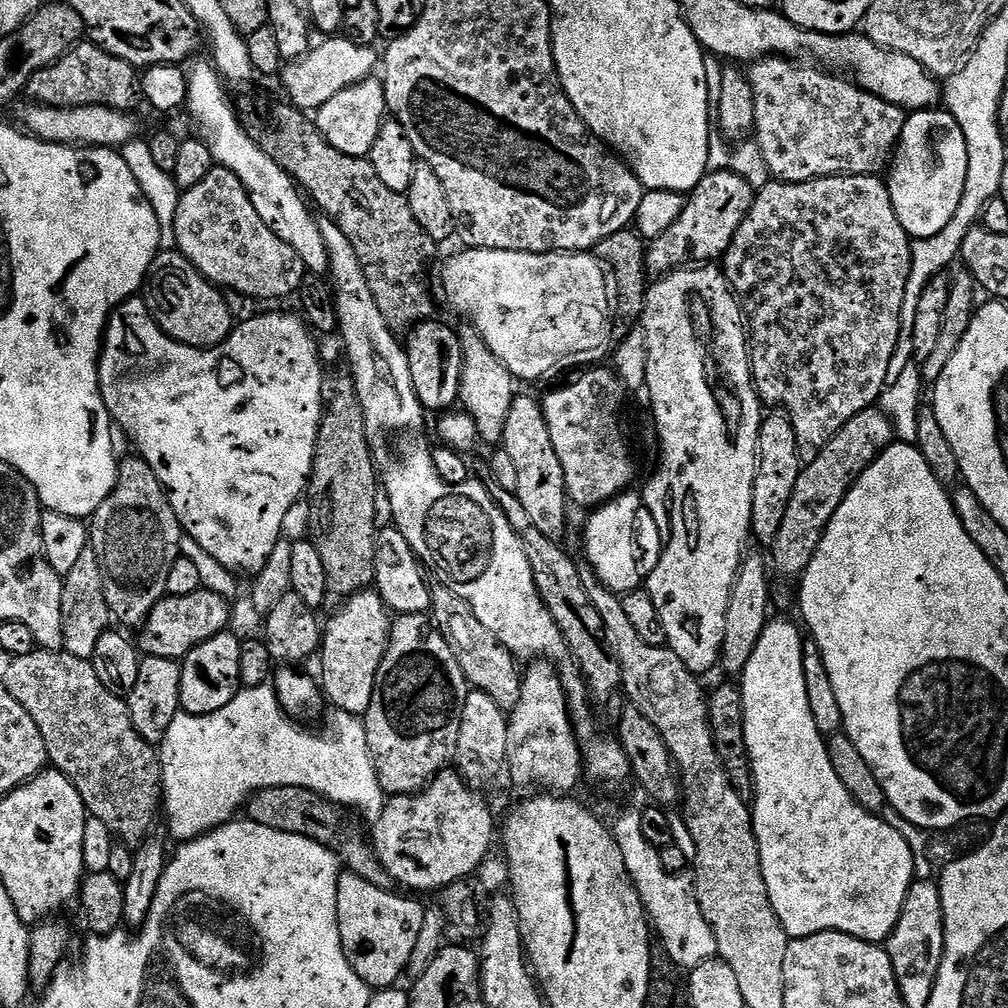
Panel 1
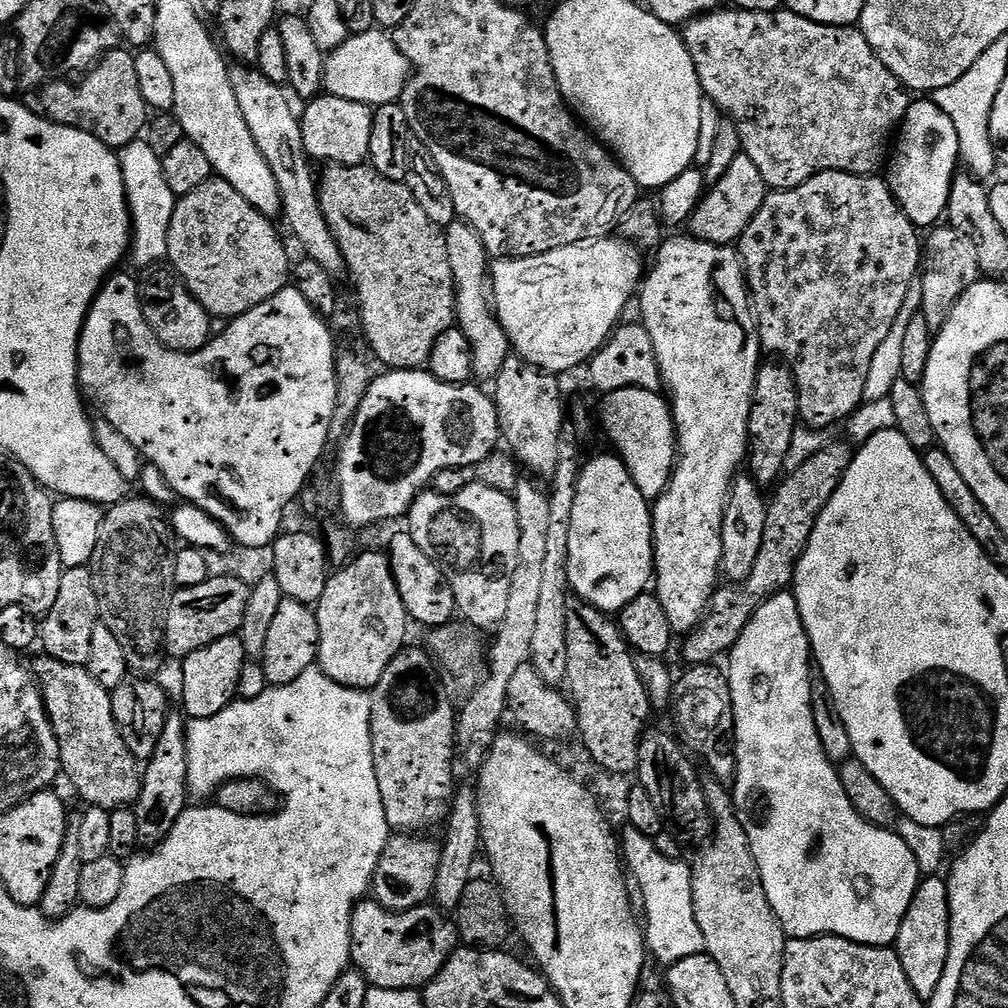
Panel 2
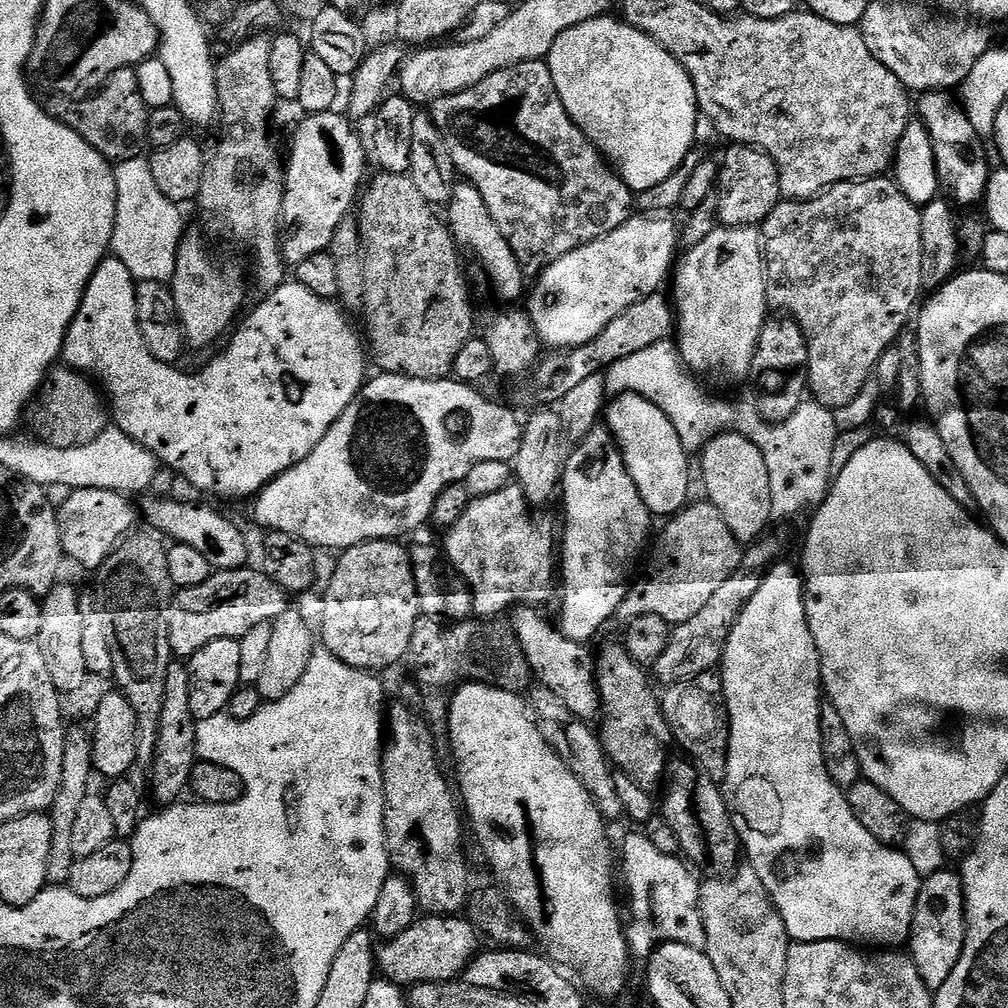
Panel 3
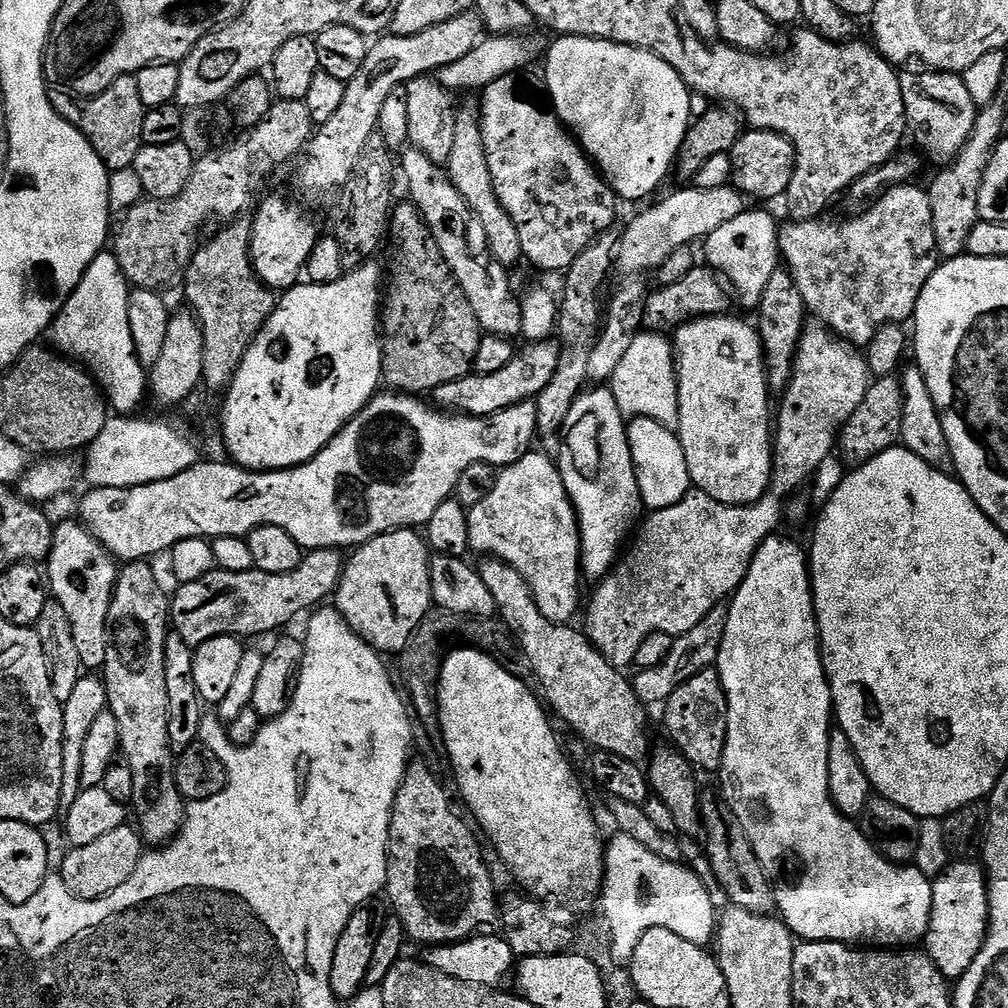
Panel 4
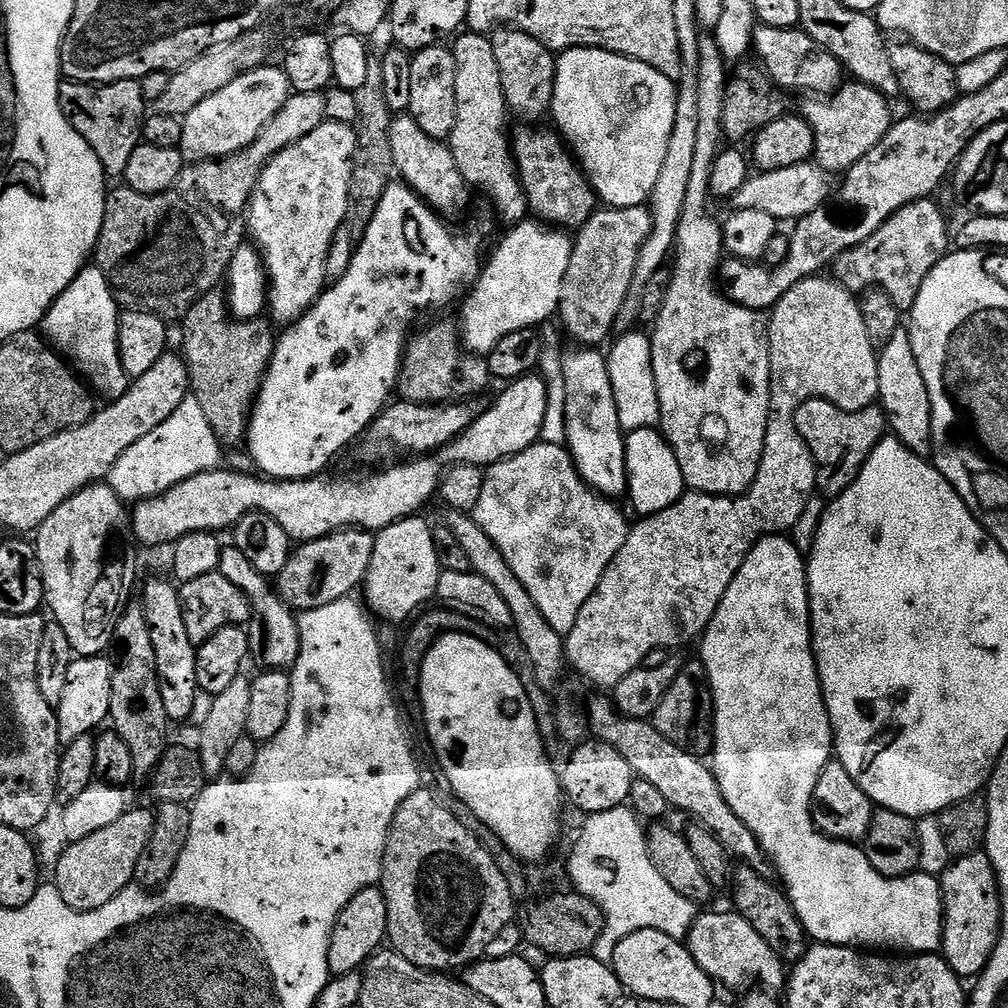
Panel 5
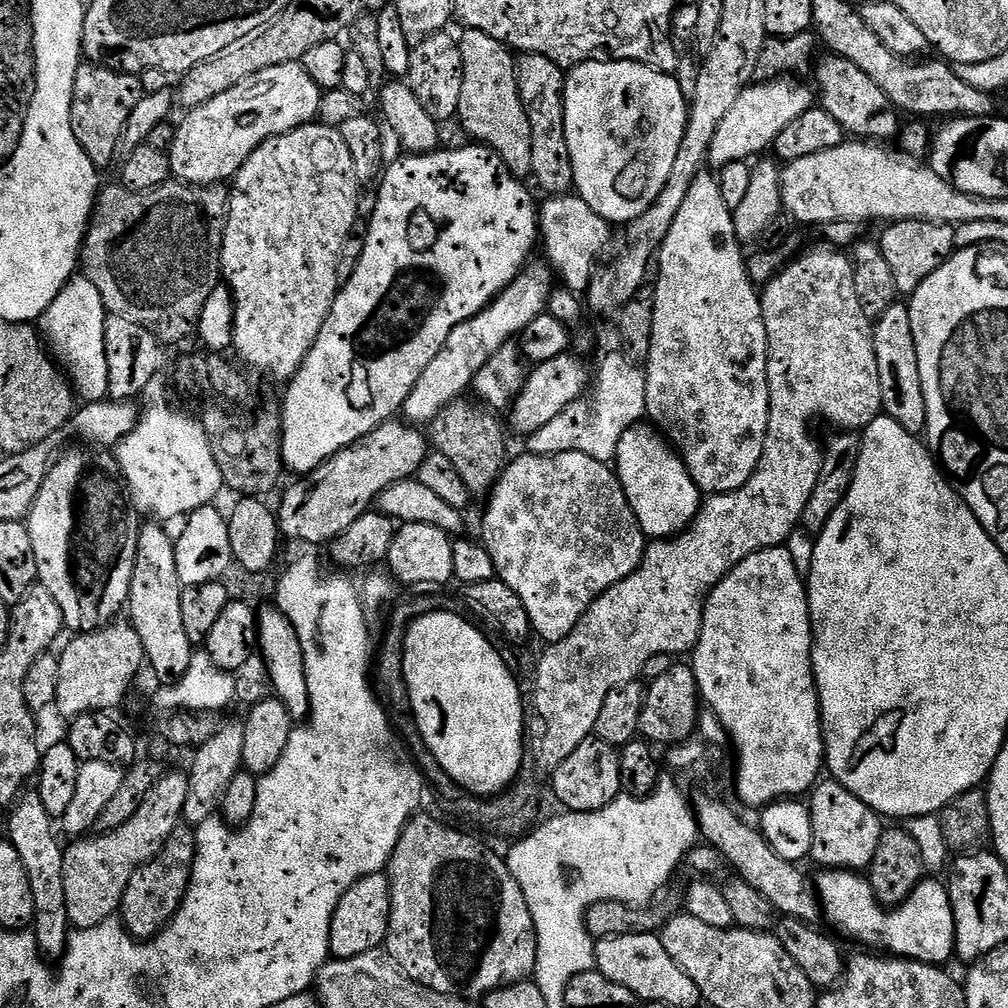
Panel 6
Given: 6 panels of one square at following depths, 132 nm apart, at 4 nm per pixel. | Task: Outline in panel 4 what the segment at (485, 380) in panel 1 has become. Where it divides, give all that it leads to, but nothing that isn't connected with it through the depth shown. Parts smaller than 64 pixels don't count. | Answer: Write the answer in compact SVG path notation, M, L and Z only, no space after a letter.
M461 107L456 113L456 122L454 146L446 165L450 182L454 182L454 186L458 186L458 194L462 194L462 198L466 198L466 202L470 206L470 210L474 210L478 222L482 222L482 230L486 230L486 242L490 246L492 257L499 264L505 266L521 263L524 260L524 251L522 242L518 239L518 226L514 222L514 218L510 218L510 214L506 214L502 202L498 202L498 194L494 190L494 182L490 178L490 166L486 162L477 109Z

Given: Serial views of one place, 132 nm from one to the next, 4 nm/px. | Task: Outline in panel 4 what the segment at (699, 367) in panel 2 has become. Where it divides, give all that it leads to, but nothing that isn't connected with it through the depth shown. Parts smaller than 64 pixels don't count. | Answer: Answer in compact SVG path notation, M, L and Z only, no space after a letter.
M746 210L731 222L718 226L702 244L707 267L712 268L734 289L738 304L744 308L759 309L762 290L770 282L770 274L781 263L778 223L768 212Z

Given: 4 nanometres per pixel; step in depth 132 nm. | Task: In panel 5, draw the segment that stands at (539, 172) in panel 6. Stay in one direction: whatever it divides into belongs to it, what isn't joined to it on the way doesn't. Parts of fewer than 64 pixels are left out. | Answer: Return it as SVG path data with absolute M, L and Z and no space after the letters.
M501 26L491 33L490 39L498 70L502 74L502 90L506 94L509 109L524 119L521 121L540 122L552 110L557 57L551 48L520 28Z

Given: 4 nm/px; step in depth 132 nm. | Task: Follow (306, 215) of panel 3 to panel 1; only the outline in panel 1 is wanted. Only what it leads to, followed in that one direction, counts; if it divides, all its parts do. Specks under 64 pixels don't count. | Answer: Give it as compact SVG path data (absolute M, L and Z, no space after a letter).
M369 78L342 90L342 94L334 94L330 102L315 109L314 119L318 130L334 146L334 150L342 150L342 154L371 157L374 141L378 139L378 130L382 130L389 115L384 81L380 78Z

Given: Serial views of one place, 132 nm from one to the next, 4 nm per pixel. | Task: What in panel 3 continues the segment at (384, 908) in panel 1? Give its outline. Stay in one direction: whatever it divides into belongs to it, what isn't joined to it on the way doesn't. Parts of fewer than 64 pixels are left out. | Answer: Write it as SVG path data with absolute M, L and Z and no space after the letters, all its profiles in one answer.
M459 915L417 918L402 934L385 939L375 949L376 967L392 986L415 986L417 984L447 984L463 973L482 944L471 919L459 920Z

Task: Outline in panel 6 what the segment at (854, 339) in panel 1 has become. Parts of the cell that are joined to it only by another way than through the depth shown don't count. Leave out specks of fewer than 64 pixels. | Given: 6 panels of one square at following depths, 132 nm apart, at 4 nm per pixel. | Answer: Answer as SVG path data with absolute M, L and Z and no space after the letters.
M898 220L887 225L888 228L878 243L882 254L886 254L886 262L890 262L890 270L894 270L896 291L901 297L911 297L912 293L938 270L957 251L956 228L951 224L935 224L925 220Z

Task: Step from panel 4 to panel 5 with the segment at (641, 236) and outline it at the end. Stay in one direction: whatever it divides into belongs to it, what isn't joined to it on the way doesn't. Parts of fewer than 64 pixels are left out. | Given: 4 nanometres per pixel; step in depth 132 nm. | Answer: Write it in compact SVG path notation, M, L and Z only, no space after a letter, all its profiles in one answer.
M815 162L786 166L782 170L760 172L749 175L746 186L742 186L742 190L738 190L738 194L732 196L730 204L733 209L739 211L762 210L762 214L770 214L777 222L784 220L795 222L829 203L831 196L828 195L831 192L833 195L834 184L832 188L828 180L831 180L829 173Z

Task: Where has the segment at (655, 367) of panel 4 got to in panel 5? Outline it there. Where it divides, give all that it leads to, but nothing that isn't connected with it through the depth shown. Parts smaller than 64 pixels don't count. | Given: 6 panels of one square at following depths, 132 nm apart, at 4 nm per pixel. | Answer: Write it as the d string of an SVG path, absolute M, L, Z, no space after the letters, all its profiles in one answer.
M640 331L623 333L619 337L620 341L606 352L610 386L614 386L614 402L618 406L618 422L625 433L656 428L660 422L658 386L654 382L652 365L652 342L647 331Z

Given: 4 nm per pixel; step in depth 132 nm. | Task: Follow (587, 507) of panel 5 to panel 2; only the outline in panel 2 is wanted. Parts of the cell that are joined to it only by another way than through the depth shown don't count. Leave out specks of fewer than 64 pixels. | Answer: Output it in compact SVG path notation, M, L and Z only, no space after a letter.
M475 483L467 484L457 496L425 490L413 502L406 523L407 532L414 538L414 542L418 542L422 554L433 560L442 570L446 582L450 582L459 615L475 628L495 629L506 614L510 584L518 565L519 530L513 497L506 492L490 490L490 486L477 488Z

